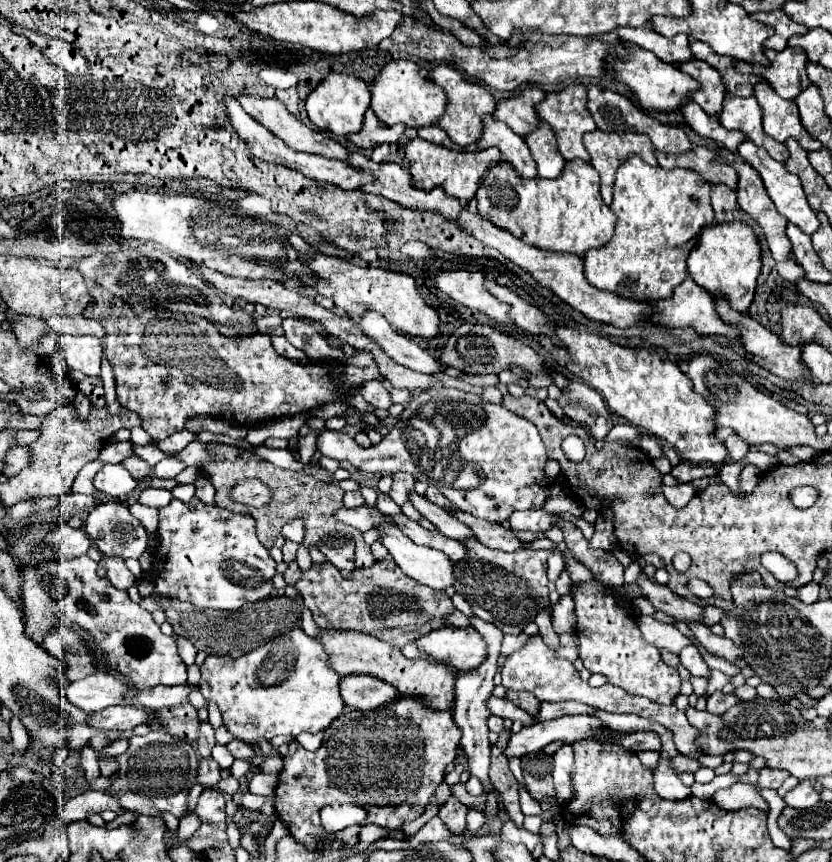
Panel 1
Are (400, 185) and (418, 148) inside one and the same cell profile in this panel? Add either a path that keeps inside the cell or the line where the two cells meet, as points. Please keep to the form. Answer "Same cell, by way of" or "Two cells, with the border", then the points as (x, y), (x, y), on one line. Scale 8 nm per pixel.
Two cells, with the border (409, 170), (411, 183), (414, 188), (427, 191), (434, 188), (442, 188), (448, 196), (461, 201), (464, 208)

